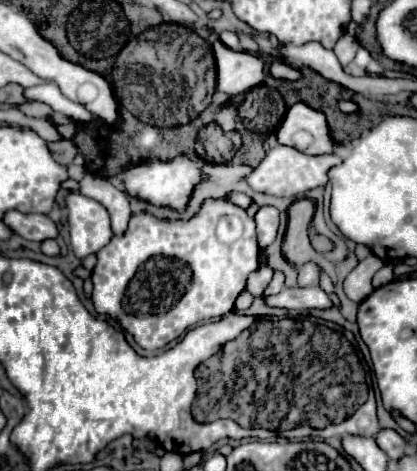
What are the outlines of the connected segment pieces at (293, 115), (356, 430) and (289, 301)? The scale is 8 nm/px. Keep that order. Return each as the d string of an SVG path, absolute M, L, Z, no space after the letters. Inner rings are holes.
M296 103L288 109L276 135L278 143L294 147L306 155L334 153L338 147L330 137L326 115L304 103Z
M373 388L369 390L366 405L362 405L362 409L358 409L358 413L354 413L354 417L348 417L342 425L329 425L324 429L312 429L311 437L320 436L322 439L328 439L332 435L346 435L346 433L374 437L374 433L378 433L380 425L378 425L378 419L376 419L374 390Z
M294 287L282 289L278 295L266 297L270 307L284 307L284 309L330 309L332 301L320 287Z

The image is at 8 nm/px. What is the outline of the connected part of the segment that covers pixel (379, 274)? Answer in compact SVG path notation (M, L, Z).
M384 265L380 271L376 271L376 275L374 275L374 279L372 279L372 287L376 289L376 287L382 287L382 285L386 285L386 283L390 283L390 281L394 281L392 265Z

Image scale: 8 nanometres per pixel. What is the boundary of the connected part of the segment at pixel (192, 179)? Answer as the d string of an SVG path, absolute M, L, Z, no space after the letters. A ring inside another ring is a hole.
M176 155L172 161L140 161L136 165L128 165L128 169L122 171L122 183L130 197L146 201L154 207L170 207L178 213L184 213L192 199L194 187L206 179L200 165L202 161L186 155Z

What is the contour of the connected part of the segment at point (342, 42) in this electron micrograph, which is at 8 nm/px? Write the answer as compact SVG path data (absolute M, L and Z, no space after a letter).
M342 35L340 39L338 39L338 43L336 43L336 47L334 47L334 53L336 53L336 57L338 57L338 61L342 63L342 65L348 65L352 59L354 59L354 55L356 55L356 49L358 49L358 41L352 37L352 35Z

